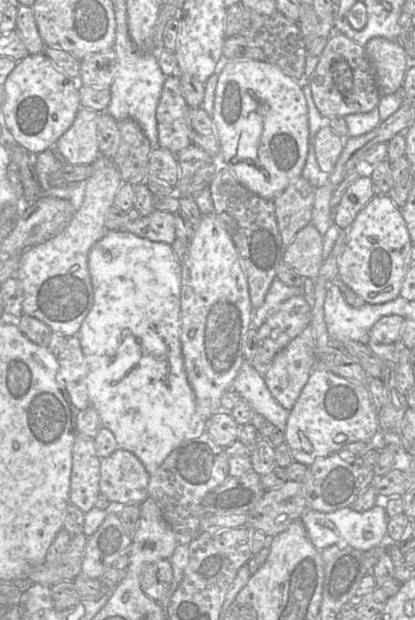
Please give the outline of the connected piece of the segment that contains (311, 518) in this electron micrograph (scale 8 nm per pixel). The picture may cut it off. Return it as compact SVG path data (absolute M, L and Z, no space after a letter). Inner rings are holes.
M374 506L366 512L356 512L351 507L345 507L330 513L307 509L301 517L309 540L318 550L323 550L332 545L339 545L349 546L362 552L376 546L384 546L388 552L391 543L398 542L388 539L389 519L386 510L380 506Z

